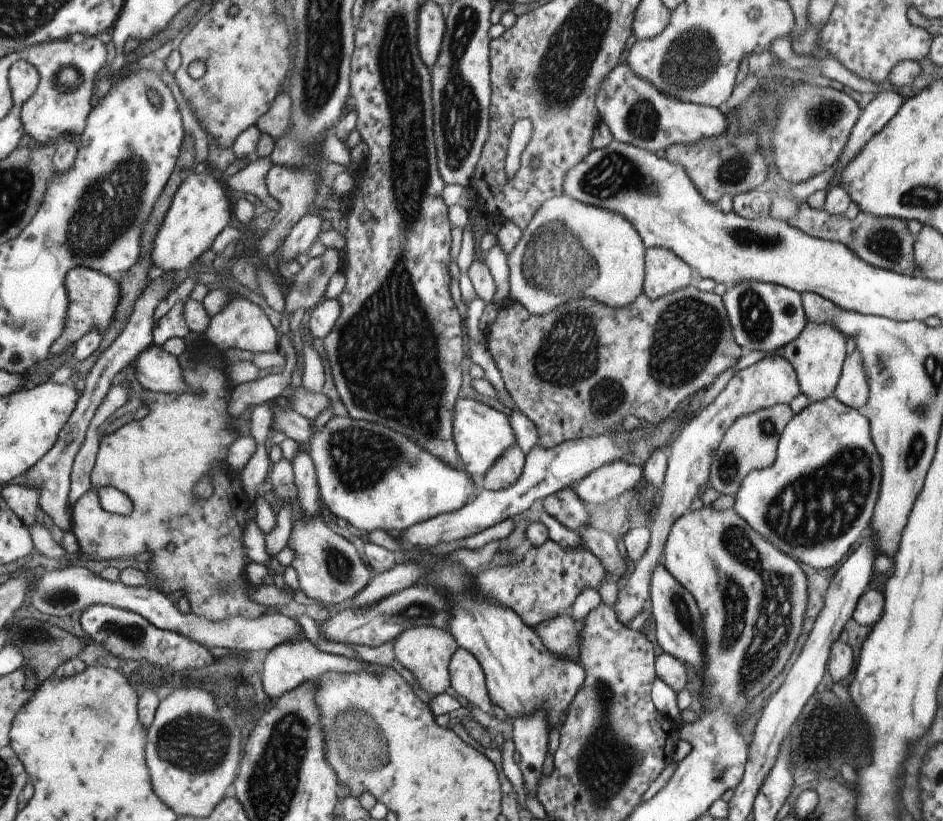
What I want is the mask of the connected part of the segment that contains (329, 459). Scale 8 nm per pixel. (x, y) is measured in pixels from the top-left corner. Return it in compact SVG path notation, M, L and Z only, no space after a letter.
M333 415L322 430L312 434L306 449L314 464L318 493L323 504L336 517L368 533L371 530L387 533L402 531L412 524L459 510L479 492L478 486L463 468L448 465L400 432L363 419Z

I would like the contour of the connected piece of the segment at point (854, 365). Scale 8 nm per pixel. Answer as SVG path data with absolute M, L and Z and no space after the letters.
M855 349L844 358L833 394L841 404L859 410L867 400L868 384L862 367L862 358Z

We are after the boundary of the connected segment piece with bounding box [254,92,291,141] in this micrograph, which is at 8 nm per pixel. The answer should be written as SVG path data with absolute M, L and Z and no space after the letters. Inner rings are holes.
M280 92L273 100L265 114L262 114L255 126L261 133L268 134L271 140L281 138L291 126L290 121L290 98L287 94Z

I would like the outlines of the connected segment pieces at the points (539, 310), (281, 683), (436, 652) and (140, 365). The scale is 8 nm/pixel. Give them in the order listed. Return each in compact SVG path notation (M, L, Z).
M567 195L551 197L541 203L512 250L506 254L508 302L519 303L532 315L545 315L567 300L585 296L608 307L631 304L642 293L646 246L635 229L619 213L583 204Z
M302 634L301 637L296 637L290 643L280 644L267 651L261 666L262 689L267 698L273 700L295 687L299 687L302 683L315 680L324 672L359 672L363 667L366 667L366 664L360 659L348 659L342 655L320 652Z
M412 626L401 631L393 640L392 651L395 660L414 677L417 684L427 692L436 694L449 691L448 662L458 647L454 636L447 629Z
M149 345L132 363L134 376L143 389L154 393L183 391L185 383L178 360L160 345Z

